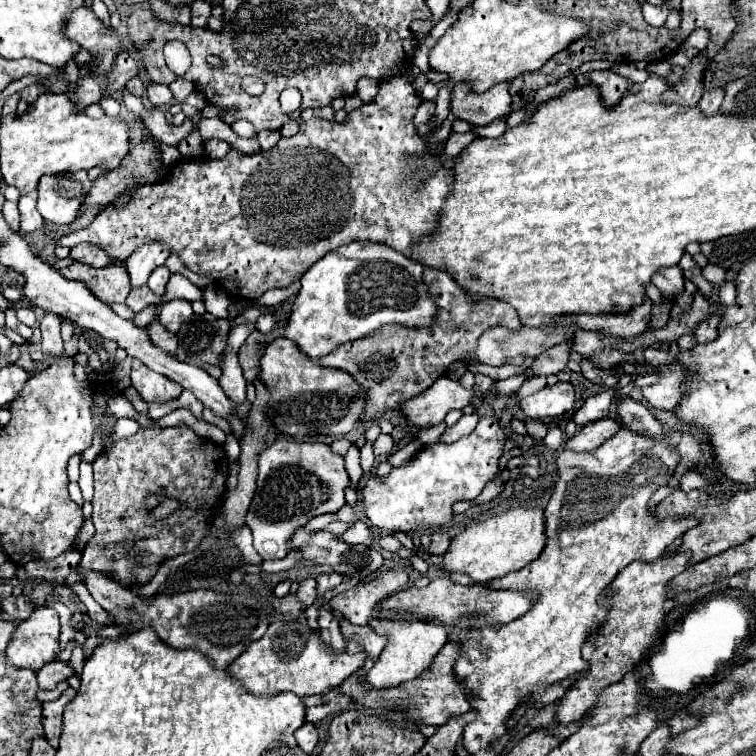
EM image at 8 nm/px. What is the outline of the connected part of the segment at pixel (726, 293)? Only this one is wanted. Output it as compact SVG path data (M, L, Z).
M727 280L721 288L719 288L719 304L723 306L723 312L735 304L735 280Z

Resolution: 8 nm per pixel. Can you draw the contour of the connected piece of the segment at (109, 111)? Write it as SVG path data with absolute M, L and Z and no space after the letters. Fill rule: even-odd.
M101 98L101 108L108 116L117 116L120 112L121 104L113 98Z

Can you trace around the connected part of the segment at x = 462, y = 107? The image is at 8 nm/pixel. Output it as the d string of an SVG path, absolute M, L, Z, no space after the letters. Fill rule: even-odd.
M459 82L453 90L451 112L473 126L489 126L493 120L507 118L511 114L509 82L501 82L483 94L477 94L469 84Z

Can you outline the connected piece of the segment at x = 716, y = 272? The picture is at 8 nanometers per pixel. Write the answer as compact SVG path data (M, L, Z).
M707 264L707 266L703 268L703 276L705 276L711 284L721 286L721 284L727 280L727 270L723 270L721 266L715 266L715 264Z

